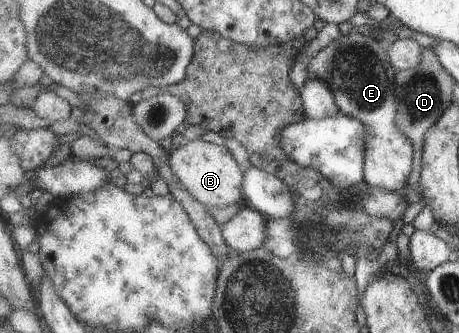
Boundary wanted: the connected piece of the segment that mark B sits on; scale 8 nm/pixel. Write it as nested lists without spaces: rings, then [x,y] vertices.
[[[201,139],[185,141],[179,148],[172,150],[170,161],[171,168],[183,187],[213,211],[246,200],[243,187],[244,173],[225,146]]]

